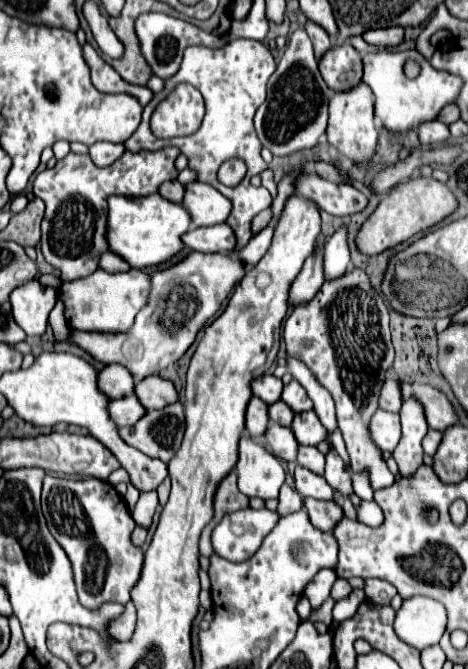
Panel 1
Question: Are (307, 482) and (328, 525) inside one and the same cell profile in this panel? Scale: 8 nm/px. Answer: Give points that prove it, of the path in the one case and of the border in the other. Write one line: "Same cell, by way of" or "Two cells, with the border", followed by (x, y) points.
Two cells, with the border (302, 497), (311, 497), (317, 500), (324, 501), (329, 501), (333, 499)

